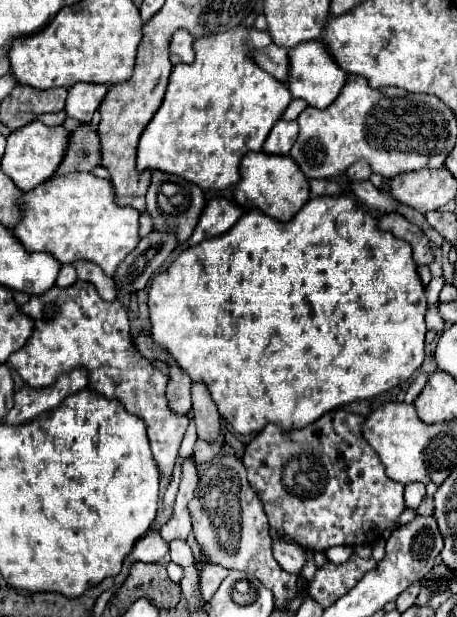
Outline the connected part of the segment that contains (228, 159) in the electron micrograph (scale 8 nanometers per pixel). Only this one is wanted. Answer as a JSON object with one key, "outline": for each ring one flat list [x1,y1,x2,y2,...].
{"outline":[[237,25,235,29,211,37,197,39,193,43,195,61,191,65,175,65,169,77,165,99,157,109,155,117,145,127,139,151,137,151,137,171,163,171,177,175,185,181,195,183,203,191,223,191,239,181,239,161,249,151,261,151,271,127,281,119,283,111,291,101,287,85,271,77,267,71,255,65,249,57,251,49,263,49,271,43,267,31,247,29]]}

